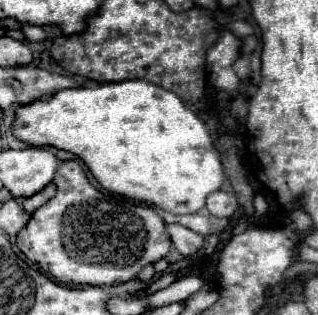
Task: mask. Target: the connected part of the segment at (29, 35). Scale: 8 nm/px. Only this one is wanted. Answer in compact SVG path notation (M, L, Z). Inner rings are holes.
M22 25L20 31L24 33L26 41L44 41L44 31L42 31L42 27L36 27L36 25Z

